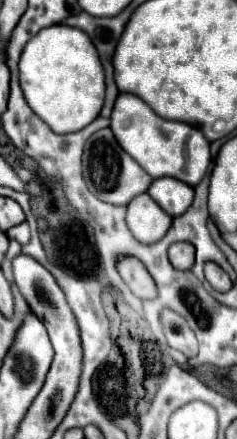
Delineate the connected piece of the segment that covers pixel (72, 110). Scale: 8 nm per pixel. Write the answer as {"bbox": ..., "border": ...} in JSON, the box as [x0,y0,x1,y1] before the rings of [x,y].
{"bbox":[19,24,105,134],"border":[[[65,24],[43,28],[25,44],[19,60],[19,84],[31,110],[57,134],[85,128],[95,120],[105,98],[105,76],[91,38]]]}

